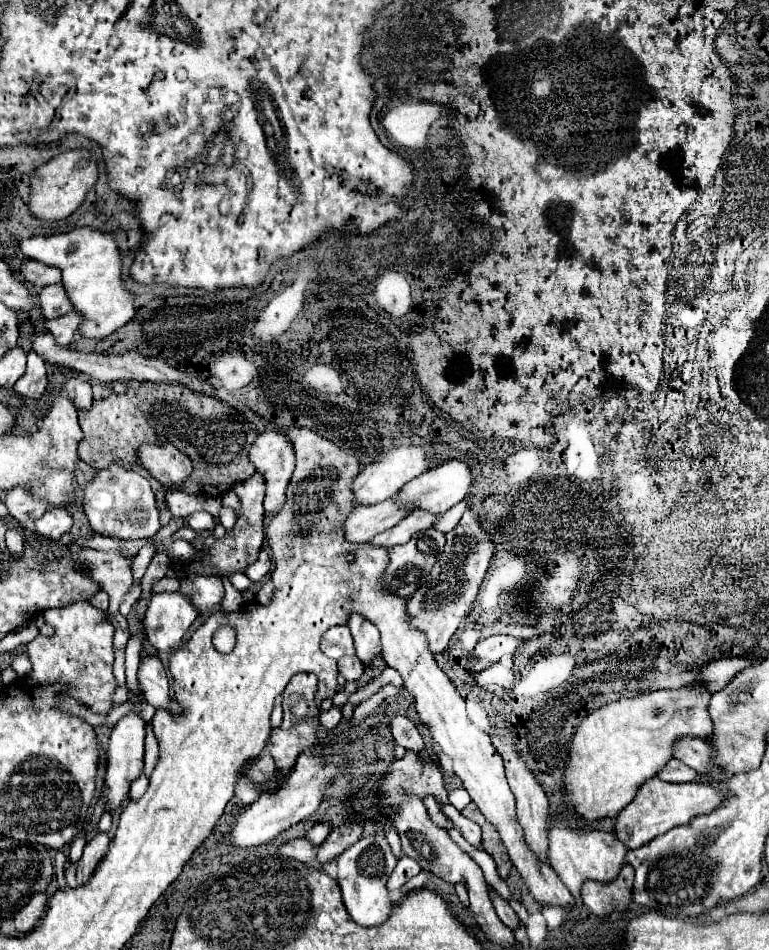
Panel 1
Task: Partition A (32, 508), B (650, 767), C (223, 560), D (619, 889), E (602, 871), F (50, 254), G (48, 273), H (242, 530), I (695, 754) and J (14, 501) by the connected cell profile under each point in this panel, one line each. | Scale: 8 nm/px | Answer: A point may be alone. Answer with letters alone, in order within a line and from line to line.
A J
B
C H
D
E
F
G
I

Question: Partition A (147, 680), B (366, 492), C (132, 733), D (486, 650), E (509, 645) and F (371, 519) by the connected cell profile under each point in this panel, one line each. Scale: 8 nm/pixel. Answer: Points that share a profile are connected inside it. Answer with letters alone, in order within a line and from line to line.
A
B
C
D E
F

